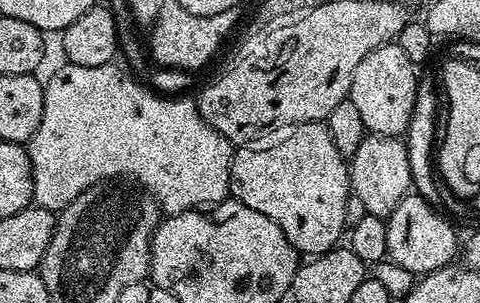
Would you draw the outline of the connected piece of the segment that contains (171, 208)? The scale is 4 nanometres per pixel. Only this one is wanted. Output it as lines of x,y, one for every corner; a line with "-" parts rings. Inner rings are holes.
114,62
104,64
100,68
84,68
83,66
62,64
62,67
50,79
45,79
44,116
40,116
40,128
36,128
36,132
30,137
28,143
30,167
32,168
33,205
60,212
68,204
72,204
72,200
76,200
76,196
80,196
88,188
97,186
107,180
133,180
158,203
161,213
166,216
179,214
185,210
209,208
219,202
226,201
230,194
230,165
234,159
235,147
227,138
220,136
220,132
216,132
216,128
212,128
202,119
193,97
159,96
149,86
142,85
133,73
127,72
121,65
119,66

